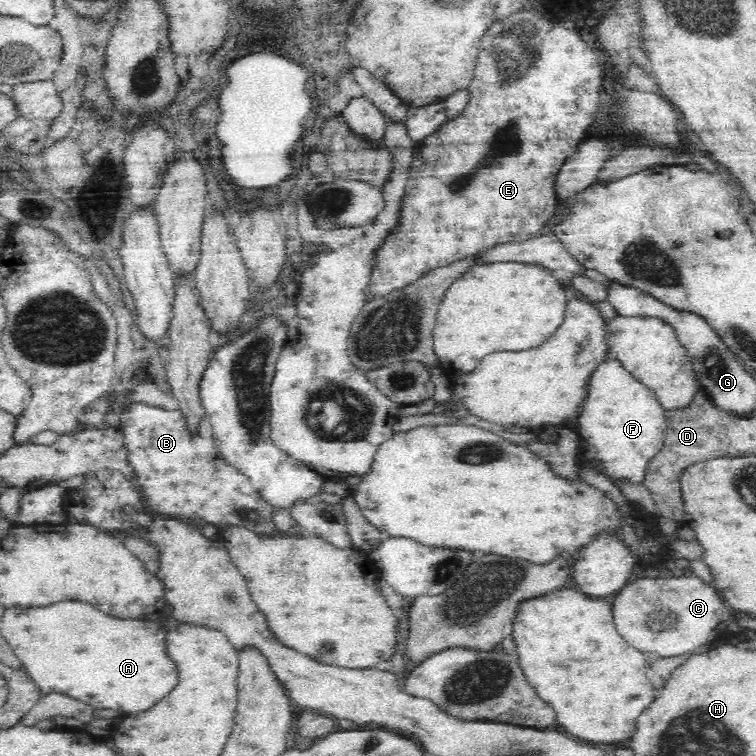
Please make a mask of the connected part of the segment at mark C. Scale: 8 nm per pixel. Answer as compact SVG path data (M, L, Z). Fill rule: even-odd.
M663 576L659 578L640 578L634 584L627 584L618 591L614 600L614 624L618 634L640 652L656 652L658 656L680 656L695 654L700 646L708 646L727 629L728 620L733 611L724 603L712 584L708 585L696 576ZM656 614L658 626L664 630L656 630L646 626L648 618ZM658 634L658 640L656 640Z

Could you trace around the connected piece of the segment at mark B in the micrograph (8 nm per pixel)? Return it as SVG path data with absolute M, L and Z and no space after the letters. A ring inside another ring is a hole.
M132 404L124 414L120 429L129 452L130 465L136 471L135 482L149 510L201 525L244 527L258 536L281 535L274 524L273 506L252 486L250 479L236 472L219 454L212 437L191 435L178 410Z

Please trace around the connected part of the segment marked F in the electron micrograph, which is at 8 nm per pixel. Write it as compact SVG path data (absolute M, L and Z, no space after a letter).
M610 355L592 372L588 396L578 416L578 436L584 440L578 446L578 458L590 468L600 470L616 486L642 484L650 460L662 450L666 439L665 410L655 392L638 382Z

